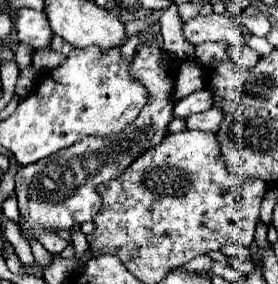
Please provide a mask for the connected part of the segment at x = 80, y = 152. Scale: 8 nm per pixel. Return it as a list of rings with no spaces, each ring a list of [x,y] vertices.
[[[140,45],[134,55],[132,75],[146,85],[146,89],[150,91],[150,101],[136,117],[136,121],[126,127],[126,131],[122,131],[114,139],[80,139],[72,147],[62,149],[56,155],[20,167],[20,171],[16,173],[16,199],[20,211],[20,231],[24,237],[38,239],[38,231],[58,233],[62,229],[72,229],[74,225],[92,221],[102,205],[96,187],[120,177],[140,153],[158,145],[166,137],[166,127],[172,121],[174,109],[170,101],[174,79],[172,73],[164,71],[160,65],[160,49],[154,45]]]

